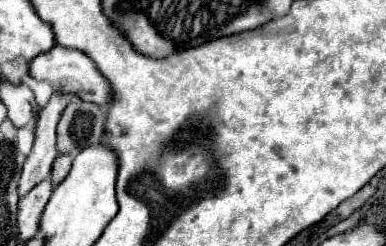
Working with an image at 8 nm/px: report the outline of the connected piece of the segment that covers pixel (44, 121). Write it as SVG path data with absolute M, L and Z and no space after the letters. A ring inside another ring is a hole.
M53 92L49 102L39 110L35 144L23 166L23 174L21 174L21 182L19 182L19 196L27 194L41 180L49 178L51 164L57 158L55 128L57 128L57 122L61 118L61 112L65 106L67 106L67 96L63 92Z

